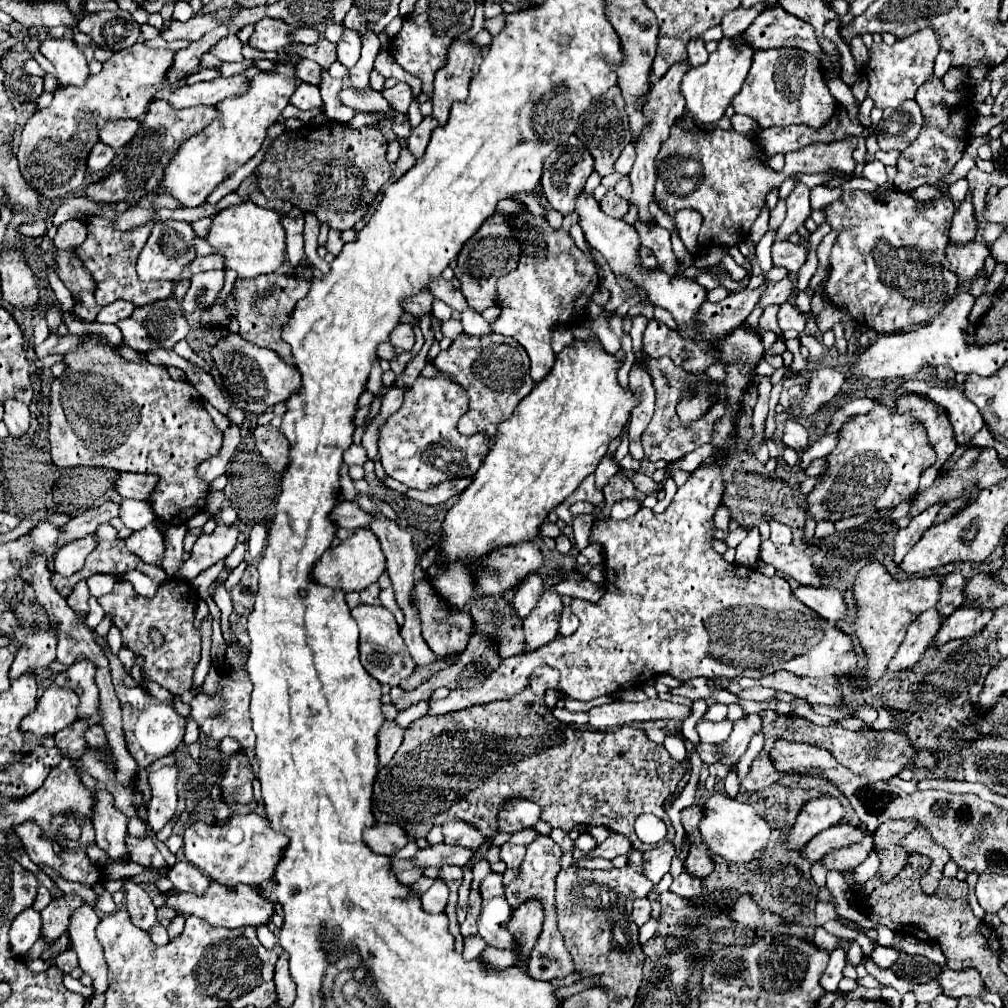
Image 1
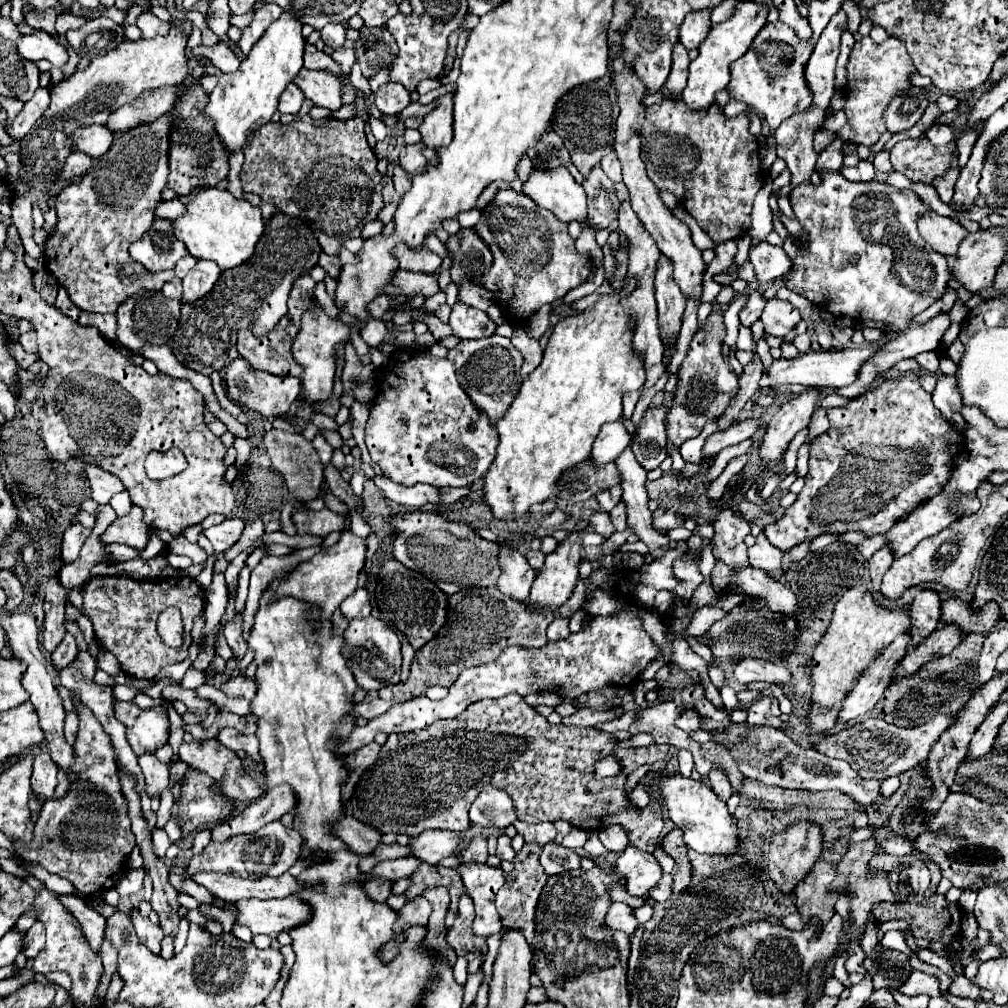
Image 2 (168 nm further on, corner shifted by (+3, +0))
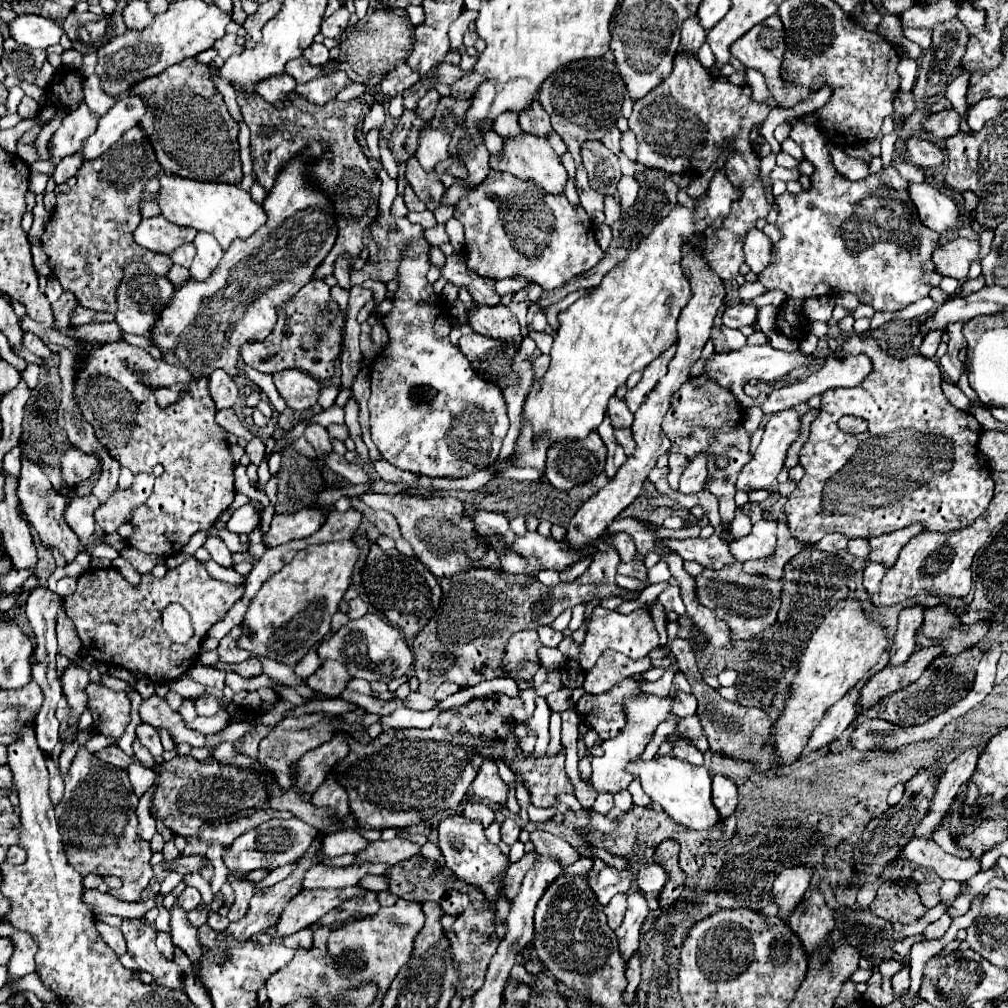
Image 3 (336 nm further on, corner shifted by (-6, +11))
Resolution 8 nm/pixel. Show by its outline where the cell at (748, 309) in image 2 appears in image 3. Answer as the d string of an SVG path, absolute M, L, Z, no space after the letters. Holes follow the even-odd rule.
M735 303L727 307L723 313L723 325L731 329L741 329L745 325L755 325L757 321L757 307L755 305L745 305L745 303Z

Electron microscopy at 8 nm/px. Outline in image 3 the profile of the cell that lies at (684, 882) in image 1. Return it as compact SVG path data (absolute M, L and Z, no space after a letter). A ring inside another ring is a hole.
M653 863L653 865L647 865L647 867L639 869L635 879L637 879L637 887L643 893L659 893L665 887L665 881L669 879L669 873L667 873L667 869L661 869L661 865Z

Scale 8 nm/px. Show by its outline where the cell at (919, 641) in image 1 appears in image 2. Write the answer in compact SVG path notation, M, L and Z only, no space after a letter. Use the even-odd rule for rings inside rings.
M900 634L862 674L862 678L854 684L848 696L842 702L836 722L844 724L850 720L858 720L866 716L874 704L880 700L884 688L888 688L892 680L892 668L904 658L908 646L908 634Z

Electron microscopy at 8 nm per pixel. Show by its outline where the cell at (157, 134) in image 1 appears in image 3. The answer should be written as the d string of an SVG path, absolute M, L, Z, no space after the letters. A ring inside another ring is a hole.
M135 125L97 161L81 165L75 175L77 185L69 193L57 193L55 211L41 239L43 249L63 289L75 293L79 305L87 309L117 311L117 285L127 263L145 263L157 275L167 275L173 267L171 257L155 257L155 253L145 251L133 241L133 231L141 223L141 201L147 195L147 179L155 179L161 171L155 149L149 147L145 131Z

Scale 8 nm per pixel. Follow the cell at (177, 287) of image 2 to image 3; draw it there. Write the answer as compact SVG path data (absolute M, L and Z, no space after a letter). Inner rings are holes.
M173 265L173 267L171 267L171 271L169 271L169 275L167 275L167 279L169 279L175 287L181 287L183 283L187 283L187 281L191 279L191 273L189 273L189 269L187 269L187 267Z

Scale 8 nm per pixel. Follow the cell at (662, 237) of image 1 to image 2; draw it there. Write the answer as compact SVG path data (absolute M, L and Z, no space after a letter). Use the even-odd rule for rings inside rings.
M660 256L658 260L658 272L654 278L654 290L656 290L656 308L658 308L658 326L660 326L660 340L664 344L664 358L672 360L676 354L676 338L682 326L682 314L686 308L686 298L676 288L676 282L672 280L672 264L668 258Z

